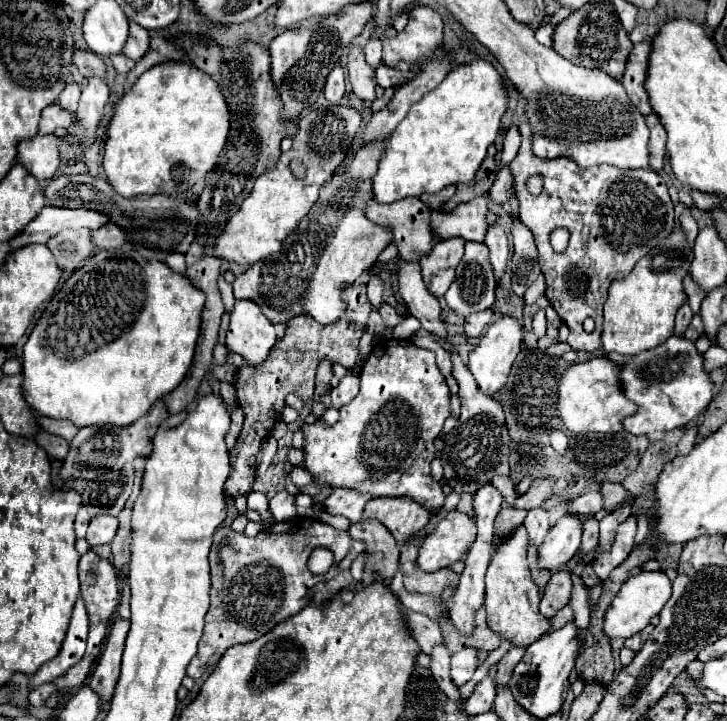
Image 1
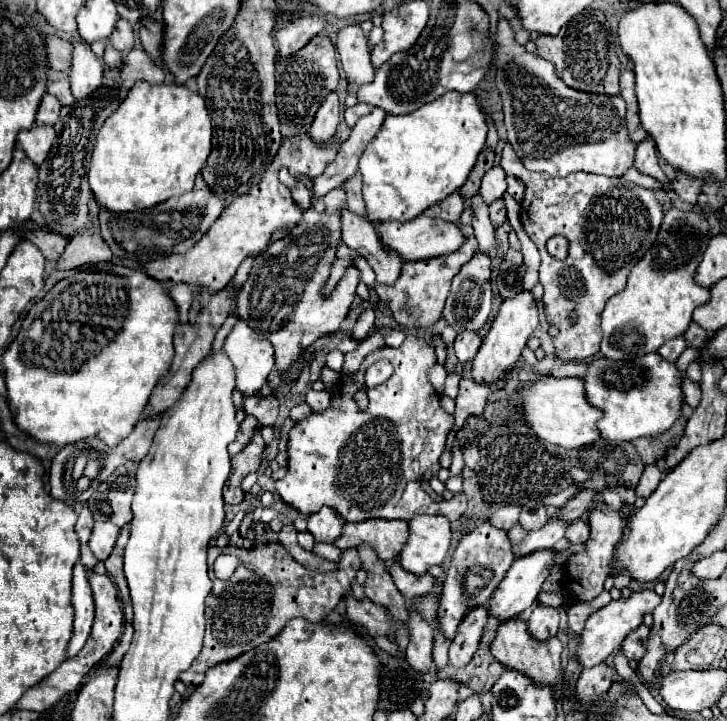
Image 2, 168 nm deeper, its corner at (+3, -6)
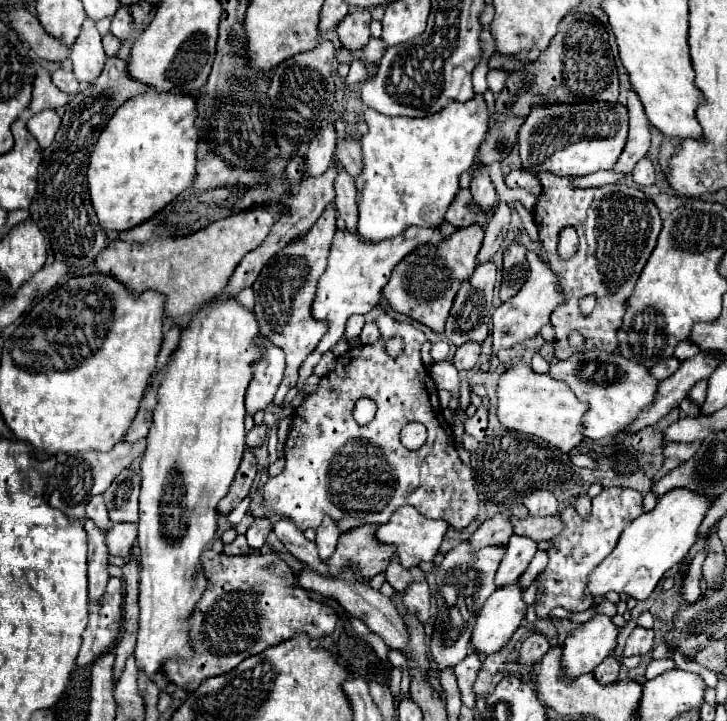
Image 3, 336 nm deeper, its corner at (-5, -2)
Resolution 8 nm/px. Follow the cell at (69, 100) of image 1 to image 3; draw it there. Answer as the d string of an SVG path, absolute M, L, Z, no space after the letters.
M58 68L54 74L52 74L52 82L66 94L76 94L78 92L78 80L74 78L74 74L70 70L64 70L64 68Z

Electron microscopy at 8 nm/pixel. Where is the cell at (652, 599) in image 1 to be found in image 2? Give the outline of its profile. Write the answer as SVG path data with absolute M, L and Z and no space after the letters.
M644 590L644 592L636 592L632 594L628 600L612 600L608 606L600 608L598 612L594 612L588 620L586 620L586 628L580 634L578 646L574 650L574 660L582 666L582 668L592 668L600 662L604 662L612 652L616 652L622 644L622 640L626 638L628 632L636 630L644 616L648 612L652 612L656 606L660 604L660 596L652 590Z

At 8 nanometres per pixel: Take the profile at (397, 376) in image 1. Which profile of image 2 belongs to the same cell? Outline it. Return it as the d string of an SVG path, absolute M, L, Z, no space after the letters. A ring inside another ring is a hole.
M408 334L402 346L398 348L380 348L372 352L356 372L354 378L340 378L336 388L332 390L332 400L328 410L314 412L300 422L296 422L288 434L288 474L282 480L276 480L274 492L292 508L302 514L314 514L322 506L334 508L346 522L364 522L372 518L384 520L410 520L416 514L440 514L446 516L450 522L464 516L468 498L464 492L454 494L452 504L436 502L424 490L424 476L428 472L440 470L440 454L446 444L446 436L454 424L454 416L440 408L440 400L432 384L428 382L426 372L436 364L434 348L420 336ZM386 358L394 366L394 374L378 384L376 388L368 390L364 384L364 372L376 360ZM356 390L366 390L370 398L370 406L366 412L360 412L354 402Z

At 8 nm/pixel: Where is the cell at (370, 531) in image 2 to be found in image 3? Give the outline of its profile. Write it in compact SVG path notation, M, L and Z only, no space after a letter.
M358 526L356 530L342 532L336 552L330 556L330 572L346 568L348 562L360 566L360 572L368 578L388 568L392 556L396 556L396 548L392 544L382 544L376 538L378 526Z

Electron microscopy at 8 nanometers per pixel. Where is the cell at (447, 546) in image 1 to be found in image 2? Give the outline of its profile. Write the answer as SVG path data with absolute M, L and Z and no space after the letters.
M414 516L408 528L408 540L400 550L402 568L424 574L430 566L442 564L452 540L450 522L444 516Z

